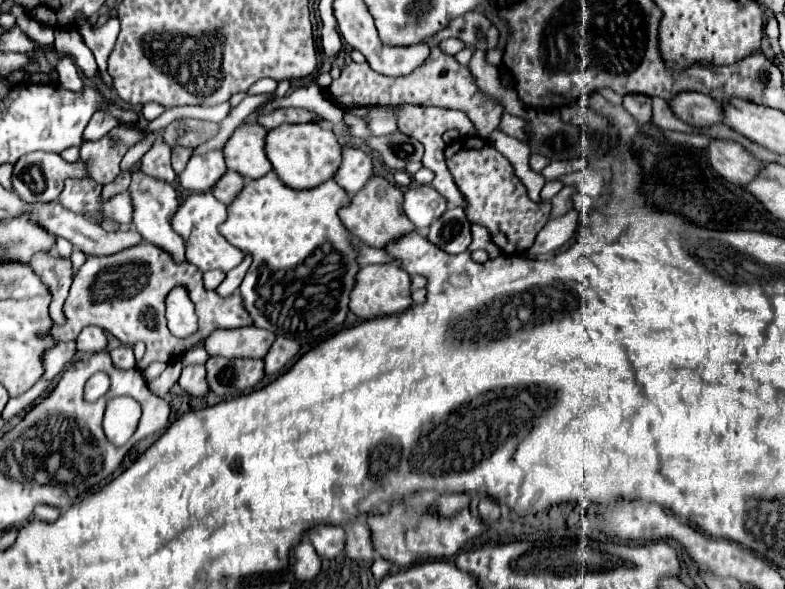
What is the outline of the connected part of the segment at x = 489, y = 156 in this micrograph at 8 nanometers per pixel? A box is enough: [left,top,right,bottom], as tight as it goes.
[444,136,550,254]

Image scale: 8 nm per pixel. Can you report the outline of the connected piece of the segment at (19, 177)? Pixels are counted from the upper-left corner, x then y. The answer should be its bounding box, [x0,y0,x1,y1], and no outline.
[14,152,90,204]

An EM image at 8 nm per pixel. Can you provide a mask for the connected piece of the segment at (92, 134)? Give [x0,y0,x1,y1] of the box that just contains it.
[84,110,120,140]

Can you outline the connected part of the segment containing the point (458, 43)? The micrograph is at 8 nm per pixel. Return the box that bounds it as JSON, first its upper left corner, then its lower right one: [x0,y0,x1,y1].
[439,38,465,56]

